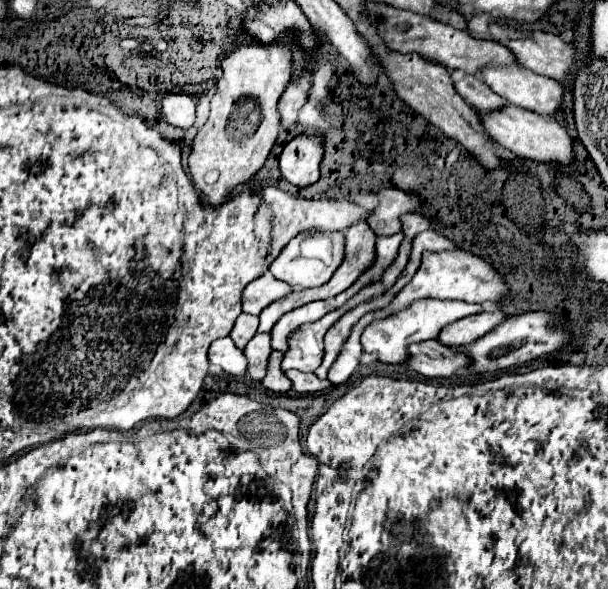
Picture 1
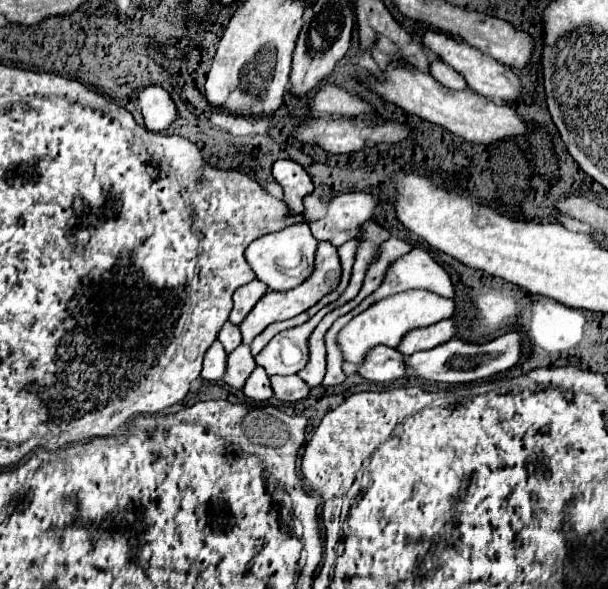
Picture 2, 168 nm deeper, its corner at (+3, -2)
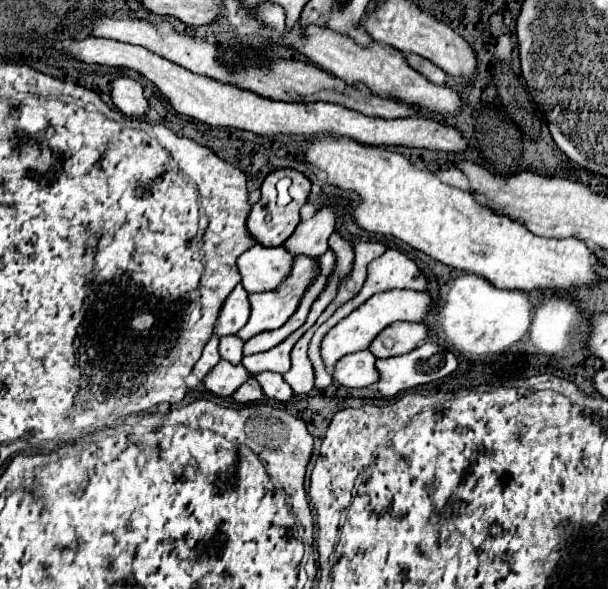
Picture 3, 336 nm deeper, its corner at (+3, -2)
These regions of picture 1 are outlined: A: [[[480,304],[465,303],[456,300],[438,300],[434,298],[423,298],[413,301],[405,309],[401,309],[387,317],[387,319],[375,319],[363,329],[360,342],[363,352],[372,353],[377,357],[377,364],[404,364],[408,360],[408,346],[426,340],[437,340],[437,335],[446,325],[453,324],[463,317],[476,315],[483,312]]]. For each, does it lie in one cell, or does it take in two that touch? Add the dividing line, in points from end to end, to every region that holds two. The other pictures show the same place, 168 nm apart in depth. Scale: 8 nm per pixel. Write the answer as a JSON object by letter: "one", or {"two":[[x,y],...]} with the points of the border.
{"A":"one"}

